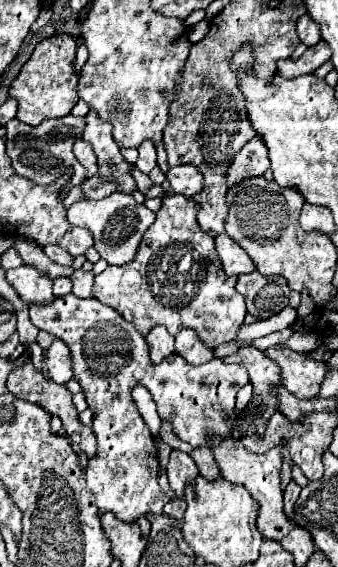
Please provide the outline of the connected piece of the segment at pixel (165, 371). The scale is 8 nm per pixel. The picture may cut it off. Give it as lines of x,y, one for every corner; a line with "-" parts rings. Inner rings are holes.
68,294
64,298
56,298
48,306
32,306
30,320
38,330
44,330
50,336
60,338
70,348
74,380
80,382
82,392
86,396
86,404
94,414
92,430
94,430
94,436
98,442
98,450
88,460
86,488
94,494
98,510
102,514
112,512
122,522
138,520
144,514
162,514
162,508
170,498
158,486
158,448
156,448
156,442
154,442
148,426
144,424
132,396
130,396
132,388
136,384
142,384
150,390
150,394
158,406
160,418
172,422
174,432
180,440
192,444
194,448
196,446
212,446
212,442
208,440
208,432
216,432
222,436
230,434
230,426
226,424
226,418
234,412
238,390
250,382
246,368
242,364
224,364
222,358
212,358
208,364
192,366
184,358
180,358
178,354
172,354
162,364
154,366
148,356
148,344
138,334
134,324
122,320
114,308
100,304
96,298
82,300
82,298
76,298
74,294

